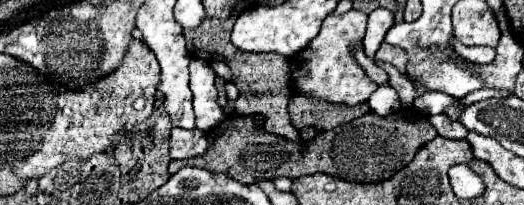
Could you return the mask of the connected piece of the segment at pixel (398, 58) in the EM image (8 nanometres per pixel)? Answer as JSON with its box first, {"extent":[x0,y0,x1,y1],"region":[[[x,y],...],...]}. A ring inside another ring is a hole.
{"extent":[375,46,408,74],"region":[[[381,46],[377,50],[375,58],[383,60],[383,62],[389,62],[389,64],[398,68],[401,73],[406,74],[408,56],[403,48],[397,48],[397,46]]]}

